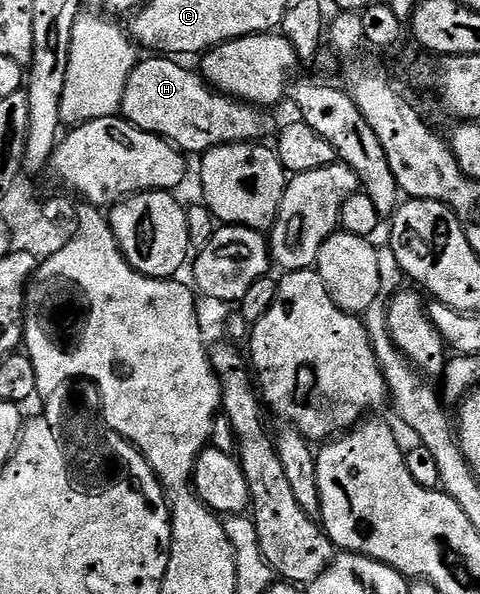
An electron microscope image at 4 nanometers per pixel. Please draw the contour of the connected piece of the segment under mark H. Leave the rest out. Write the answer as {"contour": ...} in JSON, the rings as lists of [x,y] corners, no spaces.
{"contour":[[[147,58],[136,63],[133,73],[129,73],[129,85],[125,85],[125,97],[121,108],[122,118],[137,129],[159,135],[167,142],[174,143],[184,153],[192,153],[191,151],[202,153],[226,143],[267,141],[267,138],[270,140],[276,134],[277,122],[275,123],[270,110],[253,107],[250,103],[241,103],[238,99],[232,99],[230,95],[220,95],[209,86],[198,70],[190,71],[174,58]]]}

